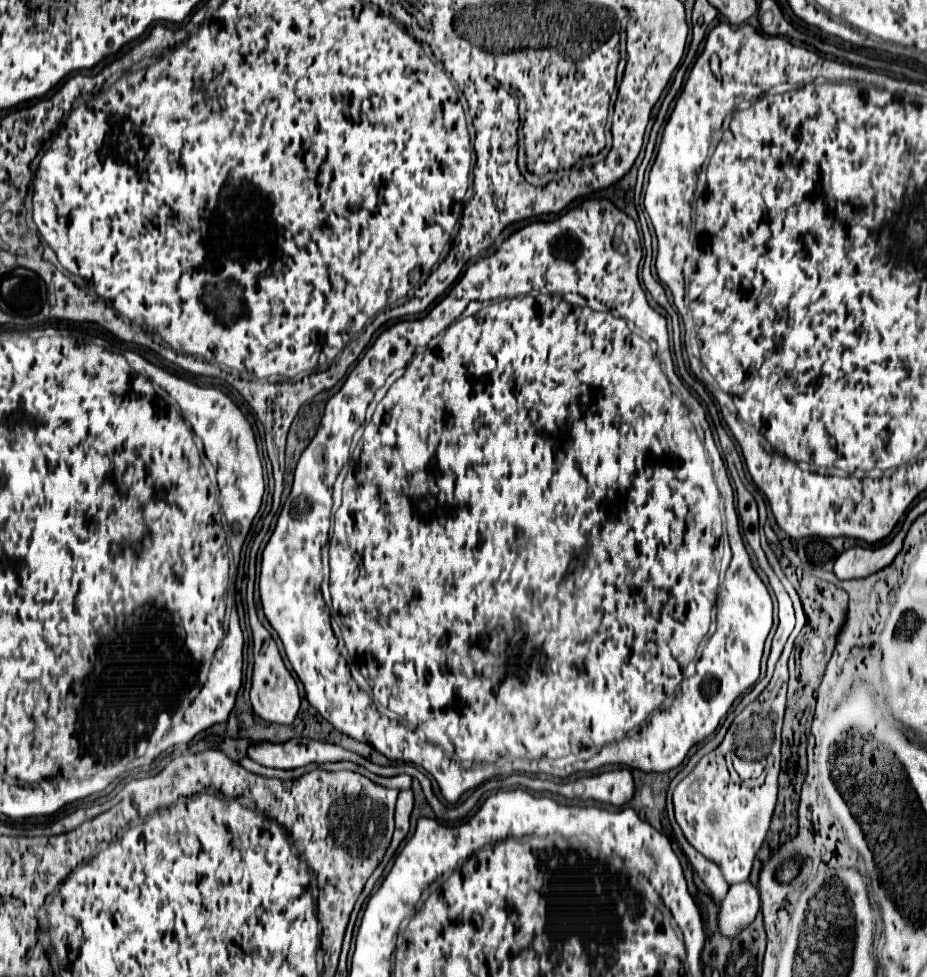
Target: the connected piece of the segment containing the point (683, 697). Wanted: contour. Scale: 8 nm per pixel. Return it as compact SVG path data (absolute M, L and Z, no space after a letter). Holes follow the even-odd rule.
M587 198L587 200L585 200L585 202L581 202L581 206L575 206L575 208L571 208L571 210L569 210L569 212L565 212L565 214L561 214L561 216L559 216L559 218L555 218L555 220L551 220L551 222L541 222L541 220L537 220L537 222L531 222L531 224L527 224L527 226L523 226L523 228L519 228L519 230L517 230L517 232L513 232L513 234L511 234L511 236L509 236L509 238L505 238L505 240L503 240L503 244L501 244L501 246L499 246L499 248L497 248L497 250L495 250L495 252L493 252L493 254L491 254L491 256L483 256L483 258L479 258L479 260L477 260L477 262L473 262L473 264L469 264L469 268L467 268L467 270L465 270L465 274L463 274L463 276L461 276L461 280L457 280L457 284L455 284L455 286L453 286L453 288L451 288L451 292L449 292L449 294L447 294L447 296L445 296L445 298L441 298L441 300L439 300L439 302L437 302L437 304L435 304L435 306L433 306L433 308L431 308L431 310L429 310L429 312L427 312L427 314L425 314L425 316L421 316L421 318L415 318L415 320L403 320L403 322L397 322L397 324L393 324L393 326L391 326L391 328L387 328L387 330L383 330L383 332L381 332L381 334L379 334L379 336L377 336L377 340L375 340L375 342L373 342L373 344L371 344L371 348L369 348L369 350L367 350L367 352L365 352L365 354L363 354L363 358L361 358L361 360L359 360L359 362L357 362L357 366L355 366L355 368L353 368L353 370L351 370L351 374L349 374L349 376L347 376L347 380L345 380L345 384L343 384L343 386L341 386L341 390L339 390L339 392L337 392L337 394L335 394L335 396L331 396L331 398L329 398L329 402L327 402L327 406L325 406L325 412L323 412L323 418L321 418L321 426L319 426L319 428L317 428L317 434L315 434L315 436L313 436L313 440L311 440L311 442L309 442L309 446L307 446L307 448L305 448L305 450L303 450L303 454L301 454L301 458L299 458L299 464L297 464L297 468L295 468L295 480L293 480L293 488L291 488L291 494L289 494L289 496L287 496L287 502L285 502L285 504L283 504L283 508L281 508L281 514L279 514L279 518L277 518L277 526L275 526L275 530L273 530L273 534L271 534L271 538L269 538L269 542L267 542L267 546L265 546L265 550L263 550L263 562L261 562L261 578L259 578L259 592L261 592L261 602L263 602L263 612L265 612L265 618L267 618L267 620L269 620L269 624L271 624L271 626L273 626L273 630L275 630L275 632L277 632L277 634L279 634L279 638L281 638L281 642L283 642L283 646L285 646L285 652L287 652L287 658L289 658L289 662L291 662L291 666L293 666L293 670L295 670L295 674L297 674L297 676L299 676L299 680L301 680L301 682L303 682L303 686L305 686L305 694L307 694L307 700L309 700L309 704L311 704L311 706L313 706L313 708L317 708L317 710L319 710L319 714L321 714L321 716L323 716L323 718L325 718L325 720L327 720L327 722L331 722L331 724L333 724L333 728L335 728L335 730L339 730L339 732L343 732L343 734L347 734L347 736L351 736L351 738L353 738L353 740L359 740L359 742L367 742L367 744L371 744L371 746L373 746L373 748L375 748L375 750L377 750L377 752L381 752L381 754L383 754L383 756L387 756L387 758L389 758L389 760L401 760L401 762L411 762L411 764L417 764L417 766L421 766L421 768L425 768L425 770L427 770L427 772L429 772L429 774L431 774L431 776L433 776L433 778L435 778L435 780L437 780L437 784L439 784L439 788L441 788L441 794L443 794L443 798L445 798L445 800L447 800L447 802L451 802L451 804L455 804L455 802L457 802L457 800L459 800L459 798L461 798L461 796L463 796L463 794L465 794L465 792L467 792L467 790L473 790L473 788L477 788L477 786L479 786L479 784L481 784L481 782L485 782L485 780L489 780L489 778L493 778L493 776L499 776L499 774L501 774L501 776L507 776L507 774L513 774L513 772L525 772L525 774L539 774L539 772L541 772L541 774L545 774L545 775L547 775L547 776L550 776L550 777L557 777L557 778L568 778L568 777L569 777L569 776L570 776L570 775L572 775L572 774L573 774L573 773L577 773L577 772L587 772L587 773L590 773L590 772L593 772L593 771L595 771L595 770L597 770L597 769L600 769L600 768L601 768L601 767L603 767L603 766L605 766L605 765L608 765L608 764L625 764L625 766L629 766L629 768L637 768L637 770L643 770L643 772L667 772L667 770L671 770L671 768L675 768L675 766L679 766L679 764L681 764L681 762L683 762L683 760L685 760L685 756L687 756L687 752L689 752L689 750L691 750L691 748L693 748L693 746L695 746L695 744L699 744L699 742L703 742L703 740L705 740L705 738L707 738L707 736L709 736L709 734L713 734L713 732L715 732L715 728L717 728L717 724L719 724L719 720L721 720L721 718L723 718L723 716L725 716L725 714L727 714L727 710L729 710L729 708L731 708L731 704L733 704L733 702L735 702L735 698L737 698L737 696L741 696L741 694L743 694L743 692L745 692L745 690L747 690L747 688L751 688L751 686L753 686L753 684L755 684L755 682L757 682L757 678L759 678L759 660L761 660L761 656L763 656L763 644L765 644L765 638L767 638L767 634L769 634L769 630L771 630L771 624L773 624L773 620L771 620L771 596L769 596L769 590L767 590L767 586L765 586L765 584L763 584L763 580L761 580L761 578L759 578L759 576L757 576L757 572L755 572L755 570L753 570L753 566L751 566L751 560L749 560L749 554L747 554L747 550L745 550L745 546L743 546L743 538L741 538L741 530L740 530L740 525L739 525L739 518L738 518L738 514L737 514L737 511L736 511L736 507L735 507L735 505L734 505L734 494L733 494L733 490L731 490L731 484L729 484L729 478L728 478L728 476L727 476L727 469L726 469L726 467L725 467L725 465L724 465L724 461L723 461L723 459L722 459L722 457L721 457L721 454L720 454L720 452L719 452L719 450L718 450L718 448L717 448L717 447L716 447L716 444L715 444L715 442L714 442L714 439L713 439L713 435L712 435L712 431L711 431L711 427L710 427L710 425L709 425L709 423L708 423L708 421L707 421L707 419L706 419L706 410L705 410L705 407L704 407L704 406L703 406L703 405L702 405L702 404L701 404L701 402L700 402L700 401L699 401L699 400L698 400L698 399L696 399L696 398L695 398L695 397L694 397L694 396L693 396L693 395L692 395L692 394L691 394L691 393L690 393L690 392L689 392L689 390L688 390L688 389L687 389L687 388L686 388L686 387L685 387L685 385L684 385L684 383L683 383L683 381L682 381L682 380L681 380L681 378L680 378L680 377L679 377L679 376L678 376L678 375L677 375L677 373L676 373L676 372L675 372L675 368L674 368L674 364L673 364L673 361L672 361L672 353L671 353L671 349L670 349L670 342L669 342L669 335L668 335L668 330L667 330L667 321L666 321L666 319L665 319L665 318L664 318L664 317L663 317L663 316L661 316L661 314L659 314L659 312L655 312L655 310L653 310L653 308L651 308L651 306L649 306L649 304L647 304L647 300L645 300L645 290L643 290L643 288L641 288L641 284L639 284L639 280L637 280L637 266L639 266L639 262L641 262L641 238L639 238L639 234L637 234L637 224L636 224L636 223L635 223L635 222L633 222L633 220L631 220L631 218L629 218L629 216L627 216L627 214L625 214L625 212L623 212L623 210L619 210L619 208L617 208L617 206L615 206L615 204L613 204L613 202L611 202L611 200L607 200L607 198ZM473 300L479 300L479 302L485 302L485 300L495 300L495 302L493 302L493 304L469 304L469 302L473 302ZM397 368L405 368L405 374L403 374L403 376L401 376L401 378L399 378L399 380L395 380L395 382L393 382L393 386L391 386L391 388L389 388L389 392L387 392L387 396L385 396L385 398L387 398L387 402L381 402L381 404L379 404L379 406L377 406L377 416L373 416L373 420L375 420L375 422L371 422L371 424L375 424L375 430L369 430L369 428L367 428L367 432L365 432L365 436L363 436L363 446L359 446L359 458L357 458L357 460L355 460L355 464L353 464L353 476L347 476L347 480L345 480L345 478L346 478L346 475L347 475L347 473L348 473L348 470L349 470L349 466L348 466L348 465L347 465L347 466L345 466L345 465L346 465L346 464L348 464L348 462L349 462L349 459L350 459L350 446L351 446L351 438L353 438L353 434L355 434L355 430L357 430L357 428L359 428L359 426L361 426L361 424L363 424L363 422L365 422L365 415L366 415L366 410L367 410L367 407L368 407L368 406L369 406L369 404L370 404L370 403L371 403L371 401L372 401L372 400L373 400L373 394L375 394L375 390L377 390L377 388L379 388L379 386L381 386L381 384L383 384L383 382L385 382L385 380L387 380L387 378L389 378L389 374L391 374L391 372L395 372L395 370L397 370ZM331 504L333 504L333 506L332 506L332 514L333 514L333 515L334 515L334 514L335 514L335 526L333 526L333 538L331 538L331 548L329 548L329 544L328 544L328 542L329 542L329 531L330 531L330 524L331 524L331 522L330 522L330 520L331 520ZM721 534L723 534L723 536L722 536L722 539L723 539L723 537L724 537L724 536L725 536L725 537L727 537L727 538L728 538L728 541L729 541L729 542L731 542L731 550L733 550L733 558L731 558L731 562L729 562L729 568L727 568L727 572L725 572L725 580L722 580L722 581L721 581L721 582L720 582L720 585L721 585L721 588L719 588L719 587L720 587L720 585L719 585L719 568L720 568L720 570L721 570L721 563L722 563L722 560L721 560L721 556L723 556L723 553L724 553L724 547L723 547L723 546L721 546ZM332 600L333 600L333 612L335 612L335 618L337 618L337 624L339 624L339 628L341 628L341 634L343 634L343 640L345 640L345 646L347 646L347 651L348 651L348 655L349 655L349 657L348 657L348 659L345 659L345 658L343 658L343 656L341 656L341 654L339 654L339 650L337 650L337 636L335 636L335 634L333 634L333 630L331 630L331 626L329 626L329 608L331 608L331 605L332 605ZM715 606L717 606L717 624L716 624L716 628L717 628L717 630L715 630L715 632L714 632L714 633L715 633L715 634L714 634L714 633L709 633L709 630L710 630L710 627L709 627L709 622L712 622L712 621L713 621L713 620L712 620L712 616L711 616L711 608L713 608L713 610L714 610L714 609L715 609L715 610L716 610L716 607L715 607ZM345 660L346 660L346 661L347 661L347 664L348 664L348 661L349 661L349 660L353 660L353 661L354 661L354 660L355 660L355 663L356 663L356 666L359 666L359 670L361 670L361 674L363 674L363 676L365 676L365 678L367 678L367 682L368 682L368 684L369 684L369 687L370 687L370 689L371 689L371 690L370 690L370 691L369 691L369 692L367 692L367 691L365 691L365 690L363 690L363 689L361 689L361 688L360 688L360 687L359 687L359 686L357 686L357 682L356 682L356 681L355 681L355 679L354 679L354 678L353 678L353 676L352 676L352 674L351 674L351 672L349 672L349 668L347 668L347 664L345 664ZM689 662L695 662L695 665L696 665L696 664L697 664L697 672L695 672L695 676L691 676L691 678L687 678L687 680L683 680L683 679L684 679L684 670L685 670L685 666L687 666L687 664L689 664ZM381 706L385 706L385 708L389 708L389 710L391 710L391 712L395 712L395 714L397 714L397 716L399 716L399 721L398 721L398 720L397 720L397 719L395 719L395 718L391 718L391 717L388 717L388 716L387 716L387 715L385 715L385 713L384 713L384 712L383 712L383 714L381 714L381 712L382 712L382 711L384 711L384 710L383 710L383 709L384 709L384 708L381 708ZM637 726L641 726L641 728L639 728L639 730L637 730L637 732L635 732L635 734L629 734L629 732L631 732L631 730L633 730L633 728L637 728Z

